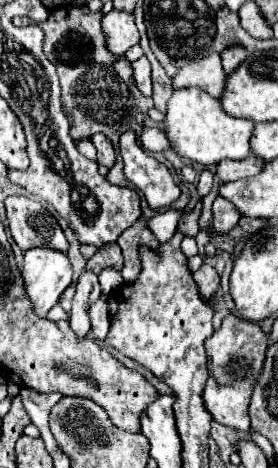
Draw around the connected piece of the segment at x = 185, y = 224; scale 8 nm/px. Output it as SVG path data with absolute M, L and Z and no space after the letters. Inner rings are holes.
M198 201L194 210L192 212L186 212L186 214L182 214L182 220L180 220L180 224L178 224L178 228L186 234L186 236L196 236L198 234L198 218L200 218L200 214L202 211L202 201Z

